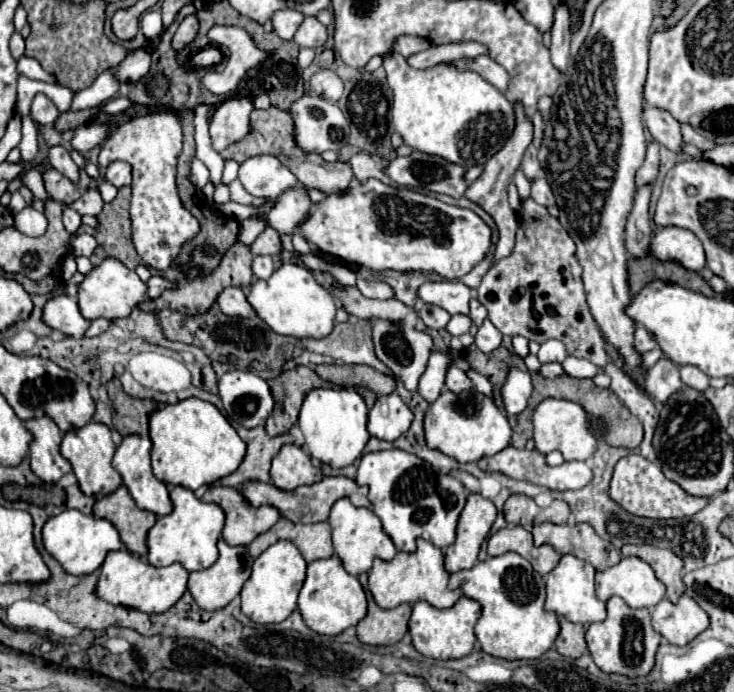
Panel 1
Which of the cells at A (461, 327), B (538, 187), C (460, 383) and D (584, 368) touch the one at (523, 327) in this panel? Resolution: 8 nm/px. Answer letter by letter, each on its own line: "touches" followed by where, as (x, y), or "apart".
A: apart
B: touches (537, 202)
C: apart
D: touches (587, 360)

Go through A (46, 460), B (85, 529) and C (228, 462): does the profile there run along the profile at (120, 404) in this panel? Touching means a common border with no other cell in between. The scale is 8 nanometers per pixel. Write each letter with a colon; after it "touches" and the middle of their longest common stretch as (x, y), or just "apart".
A: apart
B: apart
C: touches (148, 420)

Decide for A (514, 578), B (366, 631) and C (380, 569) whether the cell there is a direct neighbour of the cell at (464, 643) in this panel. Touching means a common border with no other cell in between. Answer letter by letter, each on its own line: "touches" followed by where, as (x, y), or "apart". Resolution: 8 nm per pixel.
A: touches (479, 615)
B: touches (409, 619)
C: touches (436, 606)

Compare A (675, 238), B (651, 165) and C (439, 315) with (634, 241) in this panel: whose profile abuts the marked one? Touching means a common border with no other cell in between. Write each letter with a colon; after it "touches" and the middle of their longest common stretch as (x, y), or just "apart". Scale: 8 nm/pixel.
A: touches (650, 241)
B: touches (644, 185)
C: apart

